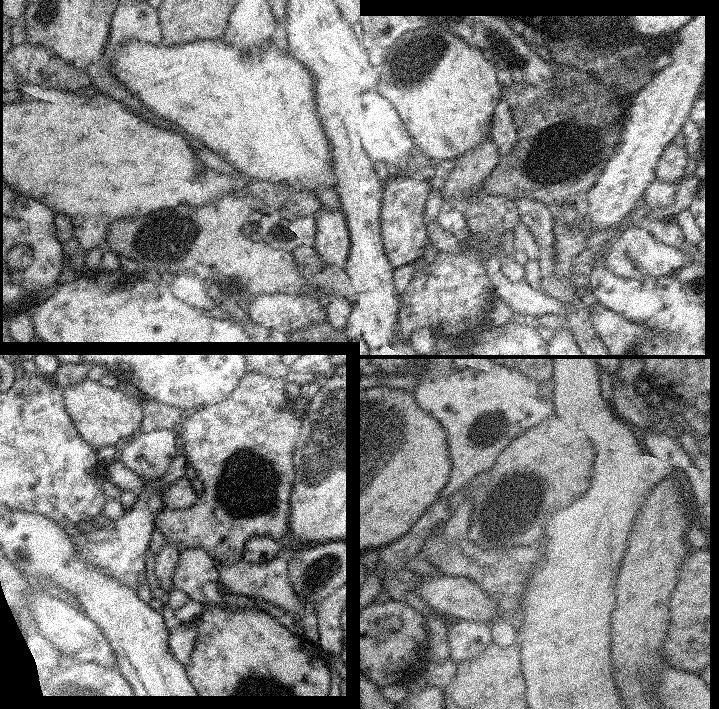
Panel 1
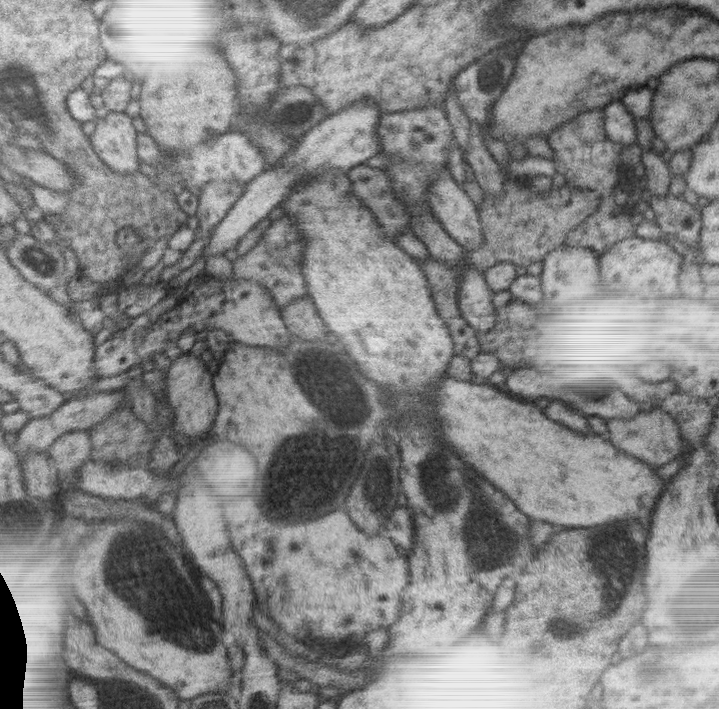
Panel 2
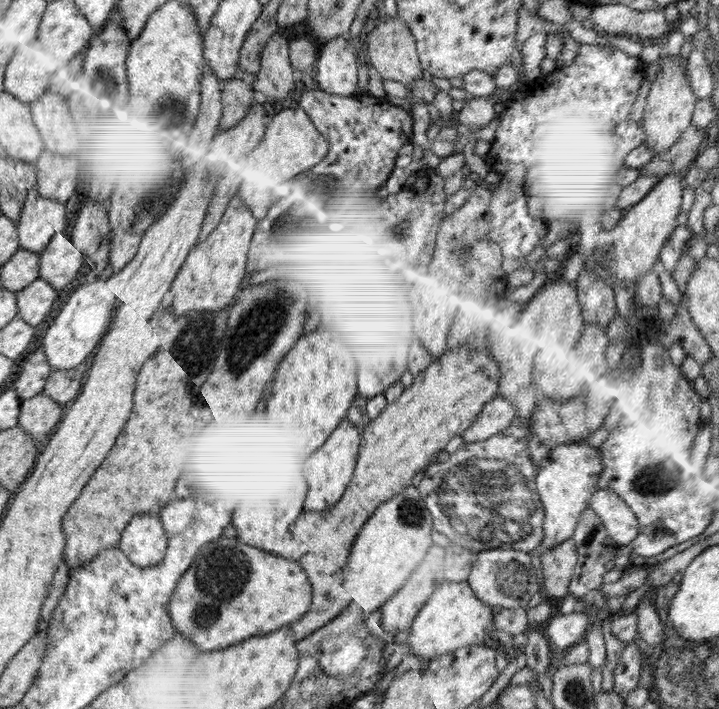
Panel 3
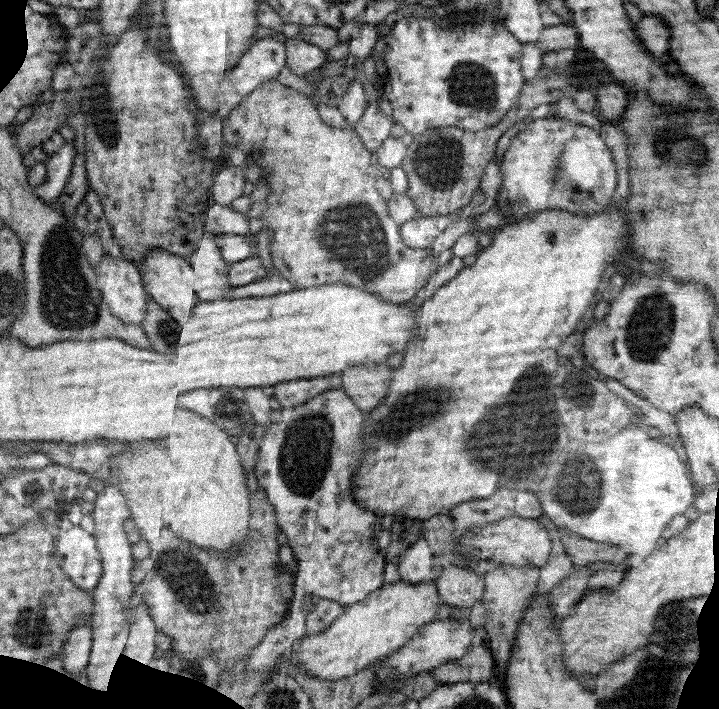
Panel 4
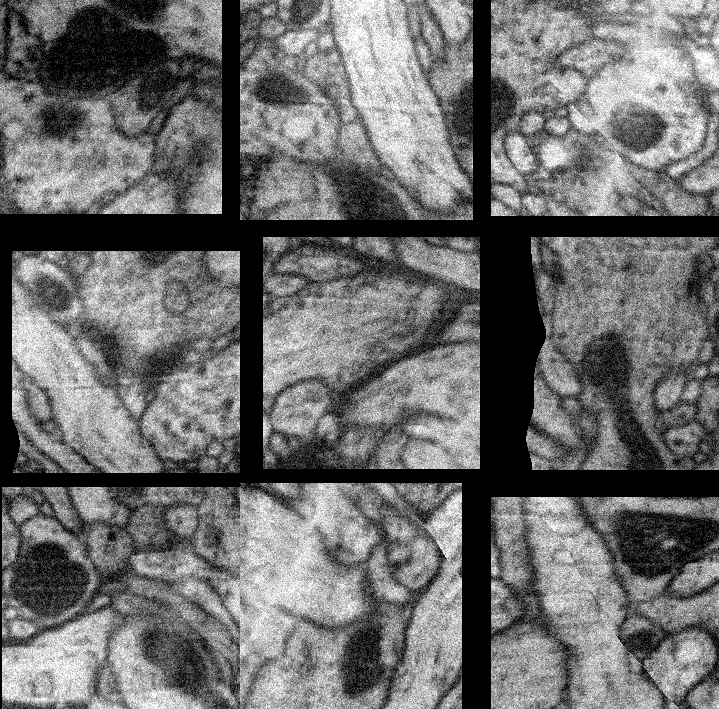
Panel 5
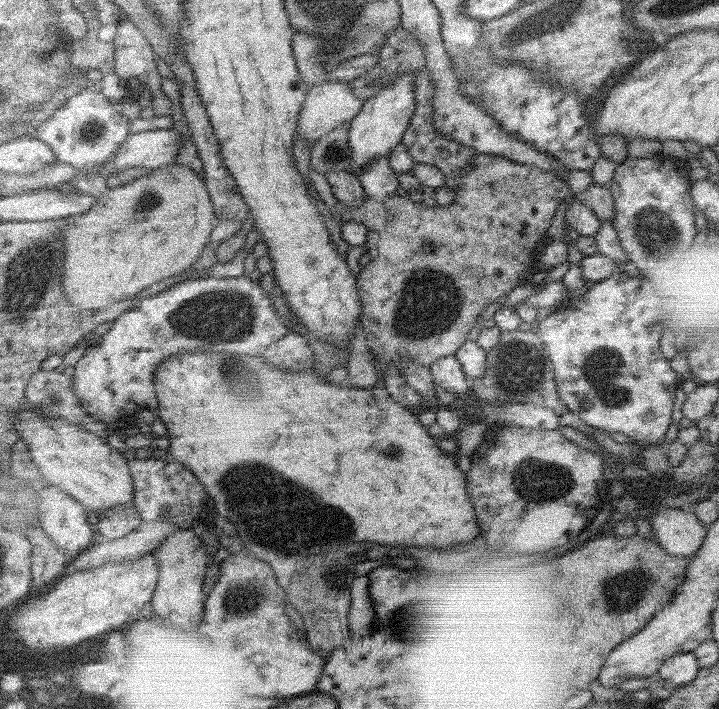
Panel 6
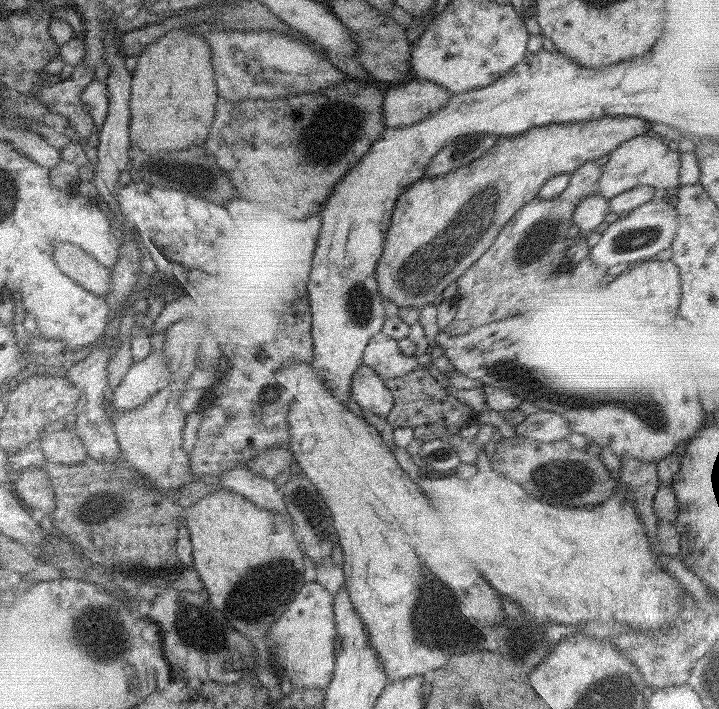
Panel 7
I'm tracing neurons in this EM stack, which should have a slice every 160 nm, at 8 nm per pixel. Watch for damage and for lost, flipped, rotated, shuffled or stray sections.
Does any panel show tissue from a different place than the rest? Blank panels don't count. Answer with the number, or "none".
3

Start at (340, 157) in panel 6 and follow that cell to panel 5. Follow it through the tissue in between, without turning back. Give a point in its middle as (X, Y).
(639, 637)

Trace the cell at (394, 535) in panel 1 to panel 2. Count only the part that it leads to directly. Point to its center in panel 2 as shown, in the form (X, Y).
(559, 73)

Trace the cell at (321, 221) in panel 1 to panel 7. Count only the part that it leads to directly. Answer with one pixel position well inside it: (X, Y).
(370, 394)

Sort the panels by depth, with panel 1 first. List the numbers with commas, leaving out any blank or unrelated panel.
1, 7, 2, 5, 4, 6

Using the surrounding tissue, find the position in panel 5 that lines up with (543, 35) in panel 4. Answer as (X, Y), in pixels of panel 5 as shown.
(718, 187)

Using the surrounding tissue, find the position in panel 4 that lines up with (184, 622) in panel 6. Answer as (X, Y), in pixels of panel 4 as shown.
(588, 554)

